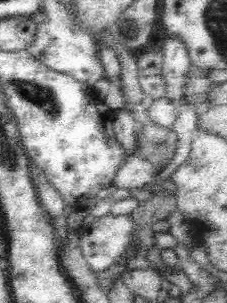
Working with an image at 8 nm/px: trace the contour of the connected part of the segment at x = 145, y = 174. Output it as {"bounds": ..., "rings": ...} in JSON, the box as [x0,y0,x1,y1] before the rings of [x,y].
{"bounds":[113,152,156,191],"rings":[[[138,152],[121,166],[113,176],[113,185],[119,189],[129,191],[131,188],[143,187],[150,183],[156,171]]]}

